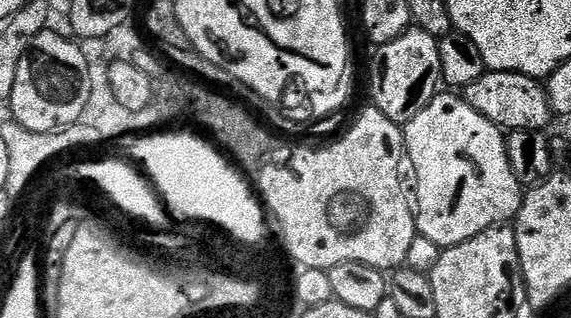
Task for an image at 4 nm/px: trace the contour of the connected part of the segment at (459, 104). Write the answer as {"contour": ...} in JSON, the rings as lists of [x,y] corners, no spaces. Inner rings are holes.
{"contour":[[[436,94],[435,99],[429,101],[429,105],[425,105],[425,109],[421,109],[421,113],[417,113],[417,117],[413,117],[405,124],[403,127],[403,142],[405,144],[406,158],[408,160],[411,158],[411,167],[415,170],[413,210],[415,212],[415,225],[418,234],[429,237],[429,241],[433,241],[441,249],[446,249],[453,245],[461,245],[461,241],[469,241],[490,227],[510,224],[515,216],[519,214],[525,191],[517,181],[517,177],[513,177],[513,173],[511,172],[509,157],[507,156],[507,135],[503,128],[493,125],[493,121],[489,121],[489,117],[481,117],[481,113],[477,113],[477,109],[473,109],[473,105],[466,103],[458,94],[443,94]]]}

